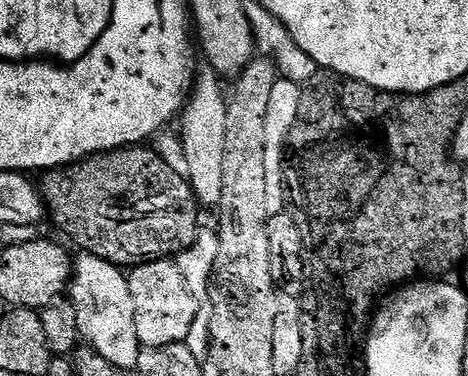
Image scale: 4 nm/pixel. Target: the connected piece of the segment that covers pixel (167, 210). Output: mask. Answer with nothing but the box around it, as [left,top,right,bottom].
[38,147,201,267]

